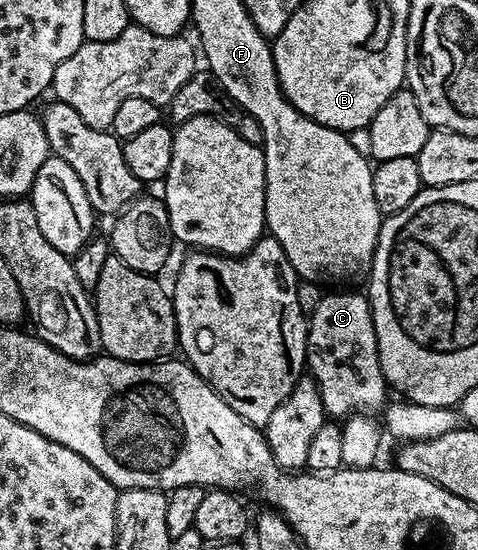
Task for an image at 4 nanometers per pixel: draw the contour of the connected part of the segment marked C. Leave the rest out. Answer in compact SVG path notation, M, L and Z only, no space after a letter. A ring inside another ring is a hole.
M332 289L321 294L318 305L307 316L308 320L308 358L306 371L318 385L318 393L322 397L325 416L336 421L344 421L352 415L376 413L385 406L384 387L386 380L380 364L378 353L378 337L374 329L372 304L368 302L367 294L352 289Z

